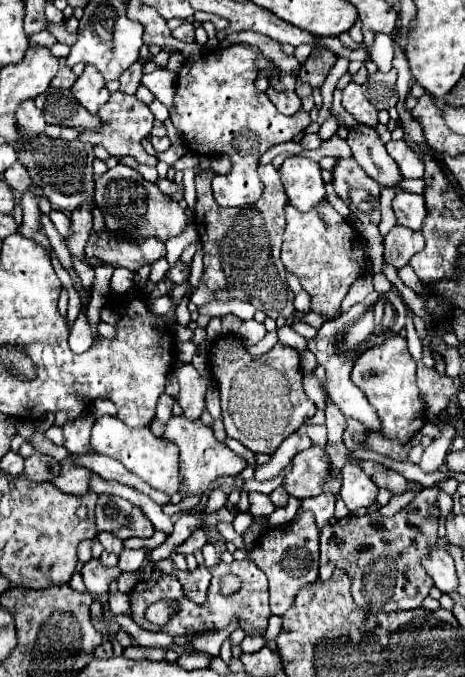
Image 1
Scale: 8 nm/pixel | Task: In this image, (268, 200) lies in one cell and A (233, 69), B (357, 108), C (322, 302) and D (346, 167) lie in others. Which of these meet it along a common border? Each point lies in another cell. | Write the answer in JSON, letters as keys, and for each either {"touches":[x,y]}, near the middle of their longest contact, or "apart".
{"A":{"touches":[245,205]},"B":"apart","C":{"touches":[281,238]},"D":"apart"}

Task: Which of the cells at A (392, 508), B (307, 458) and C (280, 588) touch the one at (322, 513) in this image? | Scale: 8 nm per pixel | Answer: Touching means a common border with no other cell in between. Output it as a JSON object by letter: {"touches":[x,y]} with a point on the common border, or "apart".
{"A":"apart","B":{"touches":[320,493]},"C":{"touches":[313,516]}}

